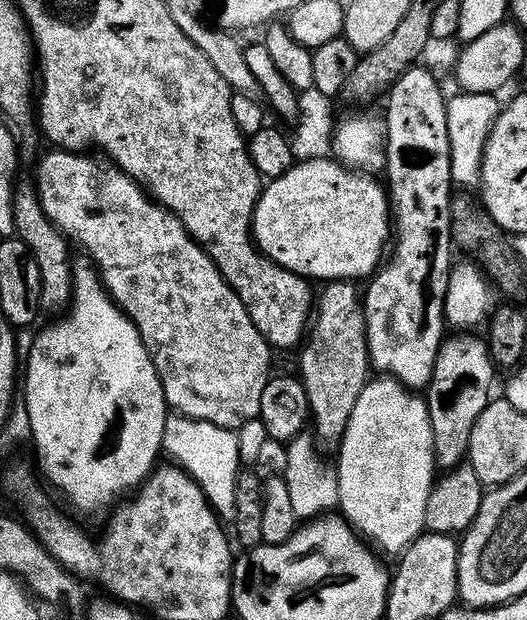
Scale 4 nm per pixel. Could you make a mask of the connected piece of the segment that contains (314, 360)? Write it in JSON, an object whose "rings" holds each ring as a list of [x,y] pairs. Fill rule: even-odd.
{"rings":[[[329,281],[321,288],[316,296],[311,326],[298,352],[298,376],[307,392],[312,428],[314,426],[317,439],[327,440],[334,446],[341,441],[352,406],[356,406],[356,398],[360,398],[360,391],[368,383],[370,363],[366,315],[359,289],[357,292],[351,281]]]}

